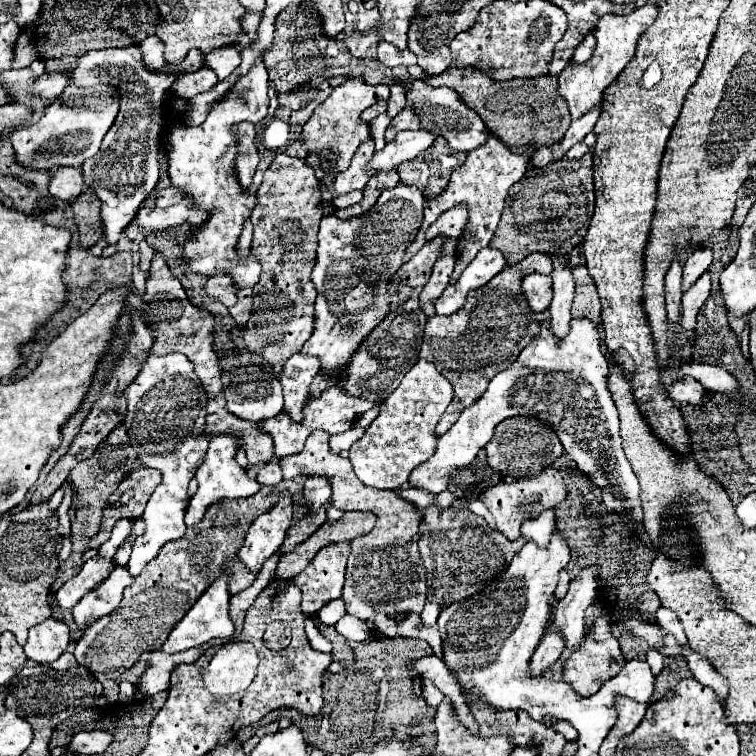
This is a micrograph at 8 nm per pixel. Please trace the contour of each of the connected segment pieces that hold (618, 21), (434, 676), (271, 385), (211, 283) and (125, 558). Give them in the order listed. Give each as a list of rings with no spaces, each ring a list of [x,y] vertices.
[[[643,4],[641,8],[637,8],[635,12],[631,12],[627,16],[609,13],[599,19],[593,32],[597,38],[593,56],[583,64],[577,64],[571,60],[571,64],[567,64],[567,68],[563,68],[563,72],[559,74],[557,92],[565,98],[567,108],[571,112],[571,120],[577,120],[579,116],[591,112],[591,108],[601,108],[603,90],[619,76],[619,72],[625,68],[625,64],[633,58],[639,34],[645,32],[655,22],[655,18],[657,18],[657,6]]]
[[[429,654],[429,656],[423,656],[423,658],[413,660],[409,666],[411,666],[411,670],[415,670],[421,678],[431,680],[447,698],[453,701],[458,717],[467,717],[469,711],[469,730],[473,734],[478,733],[479,725],[475,717],[470,711],[470,708],[466,705],[463,694],[459,694],[459,686],[455,684],[453,676],[449,676],[449,670],[445,668],[445,664],[443,664],[443,660],[441,660],[439,656]]]
[[[259,372],[259,376],[245,384],[229,384],[223,390],[225,408],[243,420],[267,420],[283,410],[283,394],[277,376]]]
[[[211,276],[209,280],[207,280],[207,284],[205,284],[205,292],[211,296],[211,298],[215,298],[215,300],[219,300],[221,304],[225,304],[227,308],[229,306],[233,306],[235,302],[237,302],[237,298],[235,298],[235,294],[237,294],[237,288],[231,288],[233,286],[233,280],[229,278],[229,276]]]
[[[125,540],[119,546],[113,562],[115,564],[119,564],[120,566],[126,566],[129,561],[131,551],[132,551],[132,545],[130,544],[130,542]]]

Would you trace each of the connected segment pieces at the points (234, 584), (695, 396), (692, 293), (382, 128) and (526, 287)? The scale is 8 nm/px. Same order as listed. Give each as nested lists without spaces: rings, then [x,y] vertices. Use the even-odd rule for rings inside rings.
[[[233,562],[233,568],[231,568],[231,582],[229,582],[229,594],[237,594],[241,590],[245,590],[247,586],[251,586],[251,582],[255,580],[255,576],[251,572],[247,572],[247,568],[239,566]]]
[[[683,376],[681,380],[671,384],[669,398],[679,404],[693,404],[693,406],[703,406],[703,388],[697,388],[697,380],[691,376]]]
[[[705,272],[685,294],[683,294],[683,316],[681,316],[681,326],[683,330],[695,330],[697,326],[697,314],[705,300],[709,298],[711,292],[711,280],[709,274]]]
[[[386,112],[380,114],[370,124],[370,133],[375,142],[375,150],[381,150],[385,147],[384,133],[391,122],[391,118],[387,116]]]
[[[525,276],[521,280],[523,296],[533,312],[545,312],[551,304],[551,278],[549,276]]]

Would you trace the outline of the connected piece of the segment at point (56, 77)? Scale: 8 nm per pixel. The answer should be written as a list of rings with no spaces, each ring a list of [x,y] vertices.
[[[51,72],[51,74],[43,74],[33,82],[33,94],[39,96],[45,102],[53,102],[65,86],[69,86],[69,78],[63,72]]]

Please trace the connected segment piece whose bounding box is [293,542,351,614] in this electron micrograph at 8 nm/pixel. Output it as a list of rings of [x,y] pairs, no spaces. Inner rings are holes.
[[[349,542],[327,544],[317,552],[317,576],[315,576],[315,568],[309,566],[303,570],[301,576],[293,578],[293,582],[303,592],[305,614],[315,614],[327,602],[341,596],[349,550],[351,550]]]

